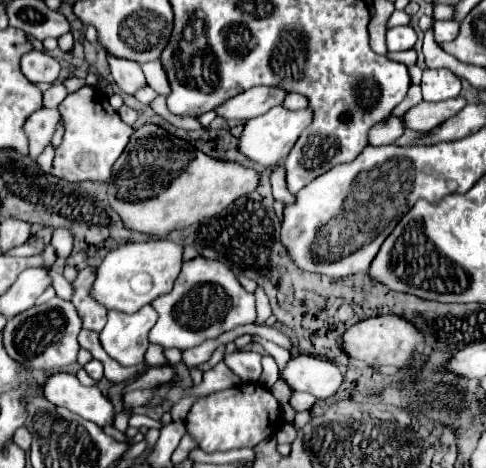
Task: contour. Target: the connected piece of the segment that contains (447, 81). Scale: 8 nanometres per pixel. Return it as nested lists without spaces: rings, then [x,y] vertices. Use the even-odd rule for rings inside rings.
[[[446,68],[424,70],[422,76],[422,96],[428,102],[442,102],[456,98],[460,94],[460,78]]]

